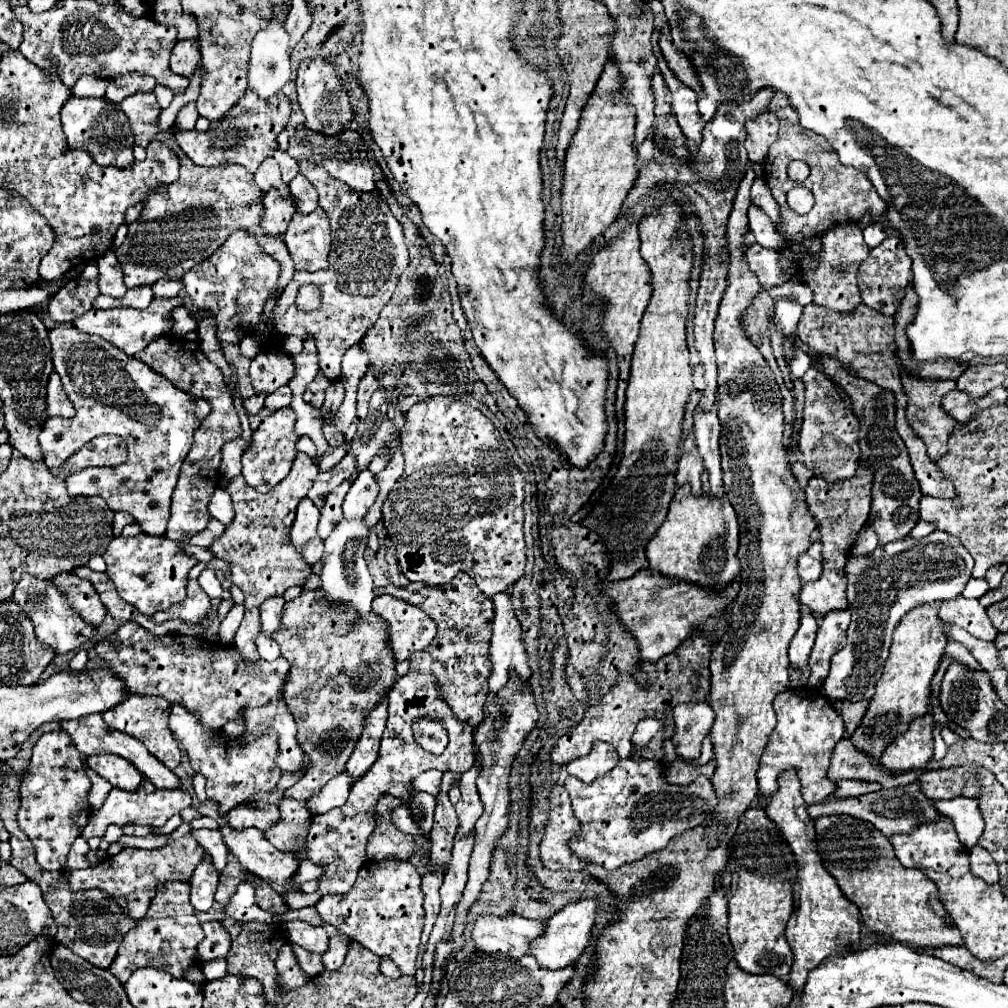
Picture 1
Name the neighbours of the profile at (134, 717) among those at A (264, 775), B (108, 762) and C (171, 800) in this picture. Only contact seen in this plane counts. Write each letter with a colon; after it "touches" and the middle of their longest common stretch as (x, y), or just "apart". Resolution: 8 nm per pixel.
A: touches (171, 730)
B: apart
C: apart

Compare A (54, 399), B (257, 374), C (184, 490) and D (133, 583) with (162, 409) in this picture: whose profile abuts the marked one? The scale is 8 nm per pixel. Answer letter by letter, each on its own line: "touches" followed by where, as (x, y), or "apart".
A: touches (67, 398)
B: apart
C: touches (193, 433)
D: touches (146, 532)

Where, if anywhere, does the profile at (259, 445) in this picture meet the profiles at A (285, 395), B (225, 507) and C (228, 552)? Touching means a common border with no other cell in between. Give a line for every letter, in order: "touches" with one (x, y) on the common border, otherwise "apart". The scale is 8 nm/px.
A: touches (281, 408)
B: apart
C: touches (272, 486)

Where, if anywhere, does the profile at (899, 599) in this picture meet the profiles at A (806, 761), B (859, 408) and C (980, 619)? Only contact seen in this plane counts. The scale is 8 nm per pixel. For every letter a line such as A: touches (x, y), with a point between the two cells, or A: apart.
A: touches (826, 696)
B: touches (893, 541)
C: touches (950, 600)

